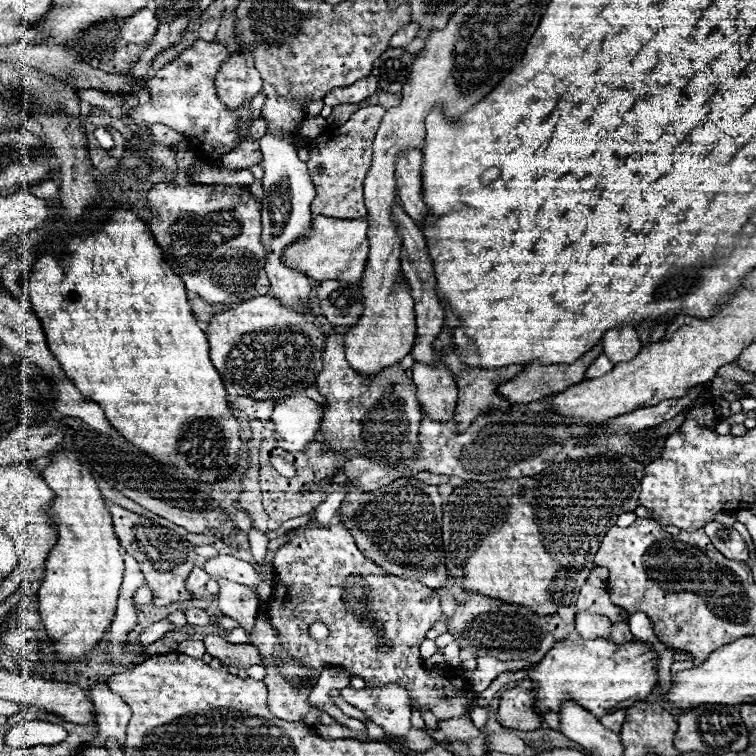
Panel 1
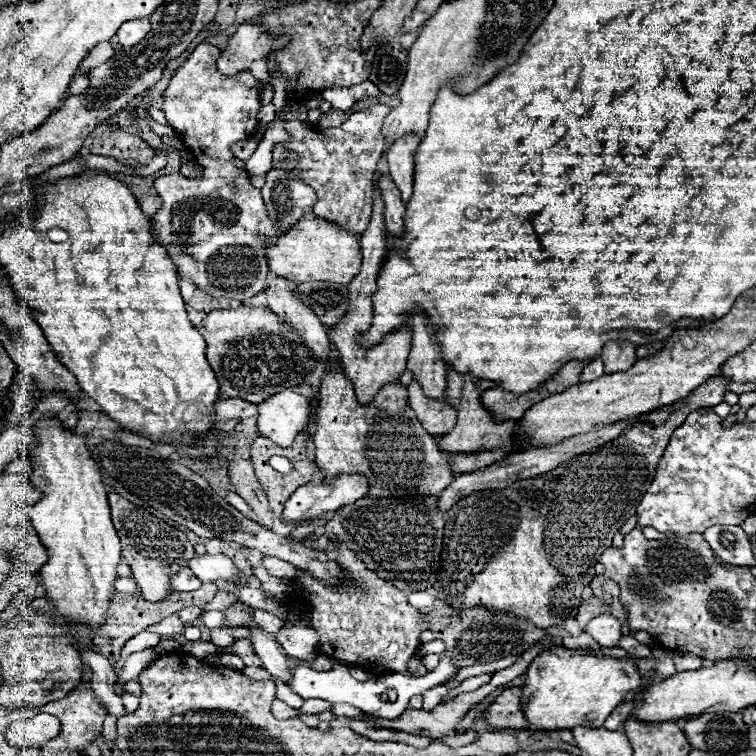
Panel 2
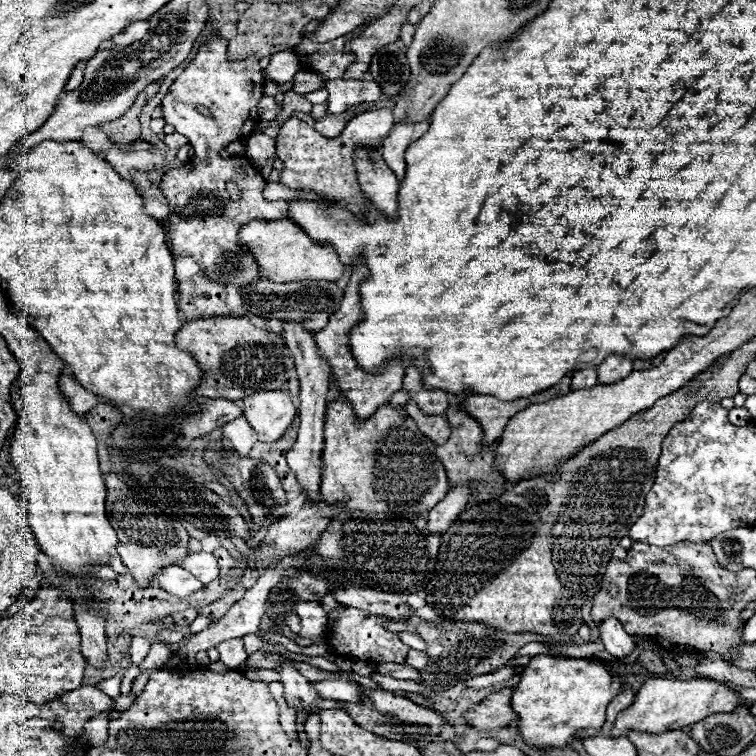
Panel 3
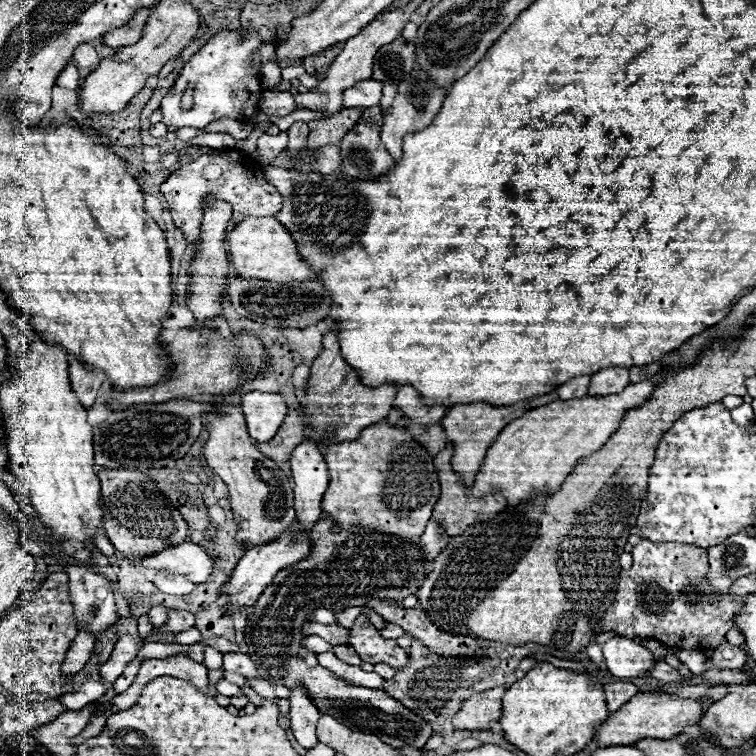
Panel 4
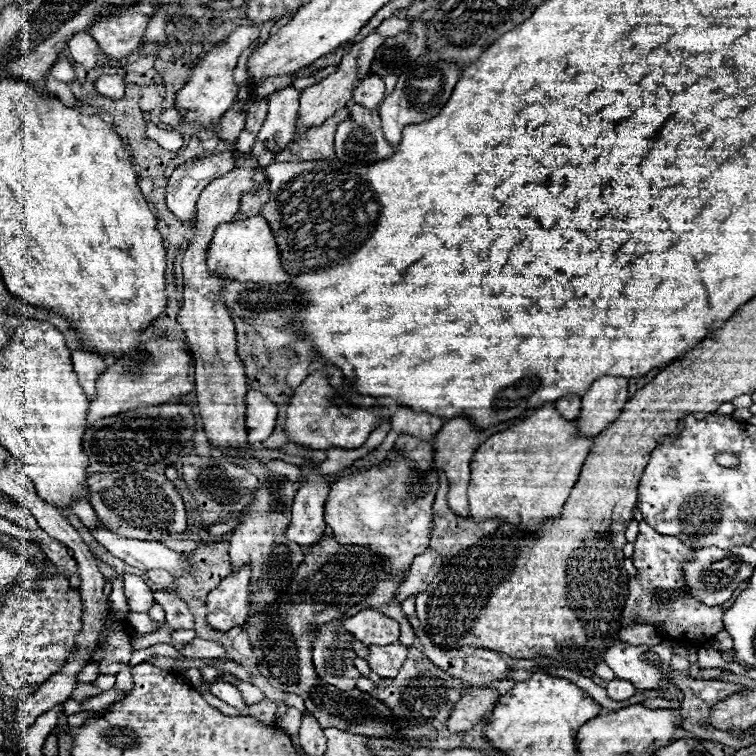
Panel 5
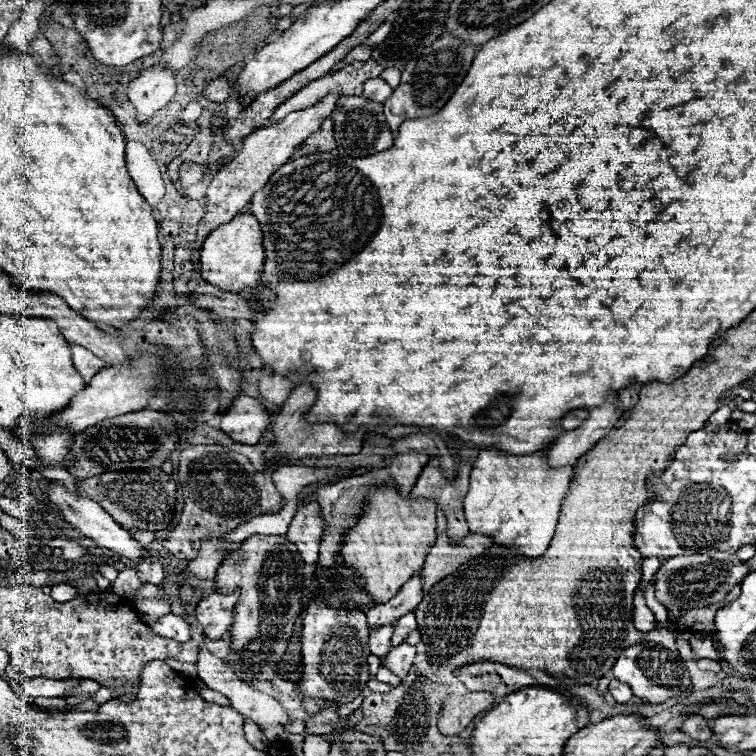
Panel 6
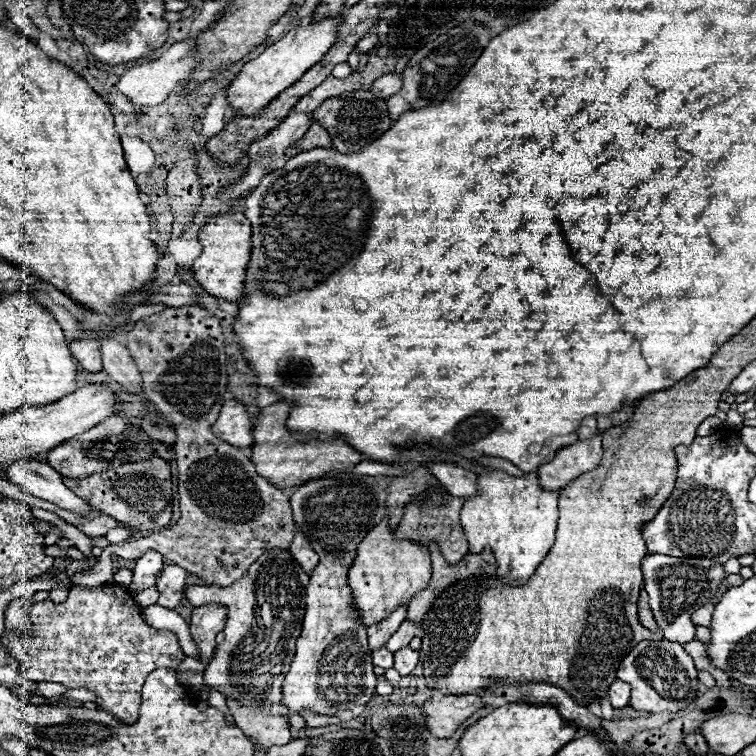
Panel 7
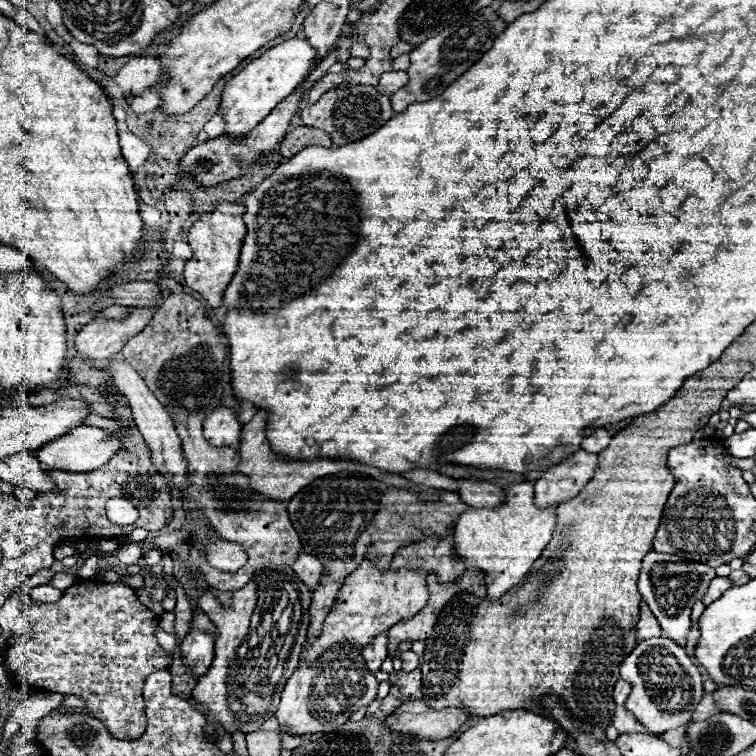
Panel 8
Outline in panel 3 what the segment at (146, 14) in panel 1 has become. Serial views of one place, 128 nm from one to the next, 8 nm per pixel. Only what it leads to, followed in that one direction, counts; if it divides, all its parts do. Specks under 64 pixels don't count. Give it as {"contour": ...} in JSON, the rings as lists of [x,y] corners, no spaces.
{"contour":[[[144,20],[144,22],[132,22],[120,34],[112,36],[112,42],[116,46],[122,46],[124,48],[124,46],[130,46],[130,44],[142,40],[146,36],[146,32],[148,32],[148,20]]]}

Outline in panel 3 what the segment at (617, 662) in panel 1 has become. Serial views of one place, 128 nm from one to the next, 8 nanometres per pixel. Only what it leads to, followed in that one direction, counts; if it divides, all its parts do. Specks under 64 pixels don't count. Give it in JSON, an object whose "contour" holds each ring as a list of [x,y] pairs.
{"contour":[[[534,656],[522,670],[520,684],[512,692],[512,710],[518,714],[516,728],[526,744],[534,748],[564,748],[570,740],[584,740],[588,736],[598,736],[606,722],[606,706],[622,690],[624,678],[612,674],[598,660],[584,658],[552,658]]]}

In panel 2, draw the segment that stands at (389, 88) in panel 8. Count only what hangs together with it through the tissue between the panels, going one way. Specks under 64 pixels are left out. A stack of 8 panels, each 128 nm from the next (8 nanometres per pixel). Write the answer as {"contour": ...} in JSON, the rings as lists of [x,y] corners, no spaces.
{"contour":[[[370,80],[356,84],[356,86],[348,86],[348,88],[330,86],[322,92],[322,98],[328,100],[334,110],[348,110],[354,102],[362,98],[370,98],[370,96],[380,96],[380,90]]]}

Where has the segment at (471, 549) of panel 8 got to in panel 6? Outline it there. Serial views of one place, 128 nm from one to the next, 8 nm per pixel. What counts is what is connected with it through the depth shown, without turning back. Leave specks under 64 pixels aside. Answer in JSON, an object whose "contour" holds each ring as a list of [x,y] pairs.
{"contour":[[[496,448],[480,450],[472,466],[472,488],[464,498],[464,516],[472,534],[494,538],[496,546],[516,548],[518,556],[536,558],[548,550],[560,506],[568,492],[574,468],[548,468],[546,452],[508,456]]]}

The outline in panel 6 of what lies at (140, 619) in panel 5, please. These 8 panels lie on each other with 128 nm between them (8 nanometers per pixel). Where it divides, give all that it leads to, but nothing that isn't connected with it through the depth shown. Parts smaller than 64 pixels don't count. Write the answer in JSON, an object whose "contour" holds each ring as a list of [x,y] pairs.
{"contour":[[[166,614],[156,624],[148,624],[148,628],[160,636],[168,636],[168,638],[178,640],[178,642],[190,640],[190,624],[174,614]]]}

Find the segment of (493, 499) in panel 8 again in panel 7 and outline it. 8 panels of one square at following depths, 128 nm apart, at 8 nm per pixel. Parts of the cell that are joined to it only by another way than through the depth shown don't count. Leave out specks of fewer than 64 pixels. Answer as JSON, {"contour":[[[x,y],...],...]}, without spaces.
{"contour":[[[436,462],[430,464],[430,472],[438,478],[438,482],[456,498],[472,498],[478,494],[476,490],[476,480],[478,476],[474,472],[468,472],[460,466],[446,464],[446,462]]]}

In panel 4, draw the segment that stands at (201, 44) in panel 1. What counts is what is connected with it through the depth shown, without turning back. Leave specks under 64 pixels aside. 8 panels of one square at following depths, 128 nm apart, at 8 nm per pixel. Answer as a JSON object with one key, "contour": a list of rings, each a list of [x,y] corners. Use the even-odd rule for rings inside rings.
{"contour":[[[226,30],[214,34],[182,68],[176,84],[168,90],[162,100],[162,114],[164,124],[174,128],[206,128],[210,122],[218,118],[234,118],[240,122],[248,122],[256,112],[258,100],[262,96],[262,80],[258,72],[250,66],[250,54],[260,46],[260,36],[248,32],[242,36],[240,30]],[[184,92],[192,92],[194,104],[192,108],[182,108]],[[239,150],[224,151],[219,154],[203,154],[195,161],[183,166],[180,170],[172,172],[166,182],[162,184],[162,196],[166,198],[170,212],[172,212],[172,220],[174,224],[186,234],[186,238],[198,242],[200,240],[200,222],[202,222],[202,198],[204,196],[216,196],[222,198],[226,202],[230,202],[234,206],[234,214],[232,214],[232,224],[242,222],[246,216],[274,216],[280,208],[282,208],[282,198],[276,192],[276,188],[272,188],[262,174],[262,166],[250,156],[244,154],[242,156]]]}

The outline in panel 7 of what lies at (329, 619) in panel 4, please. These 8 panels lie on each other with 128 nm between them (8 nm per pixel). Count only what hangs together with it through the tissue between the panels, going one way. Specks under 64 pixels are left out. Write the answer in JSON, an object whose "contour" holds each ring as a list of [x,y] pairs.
{"contour":[[[380,648],[380,650],[376,650],[376,654],[372,654],[372,660],[374,660],[374,666],[386,668],[386,670],[394,666],[394,658],[392,658],[392,652],[388,652],[386,648]]]}

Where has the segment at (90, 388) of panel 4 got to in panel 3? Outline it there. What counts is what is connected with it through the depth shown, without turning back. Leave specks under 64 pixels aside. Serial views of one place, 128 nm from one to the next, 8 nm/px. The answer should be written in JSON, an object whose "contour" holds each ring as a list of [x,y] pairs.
{"contour":[[[62,374],[58,386],[78,416],[84,416],[90,408],[98,404],[98,396],[90,390],[84,390],[84,386],[80,386],[70,374]]]}

